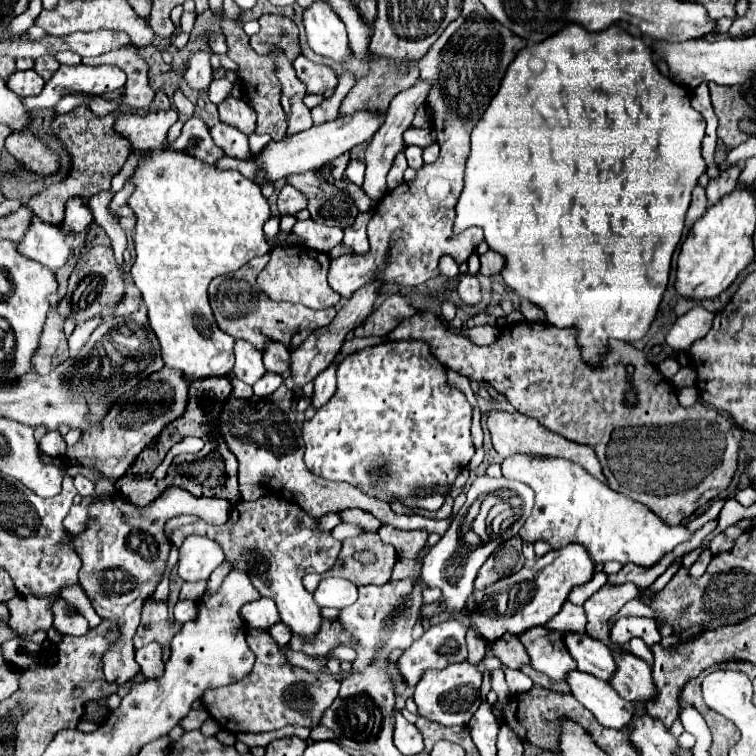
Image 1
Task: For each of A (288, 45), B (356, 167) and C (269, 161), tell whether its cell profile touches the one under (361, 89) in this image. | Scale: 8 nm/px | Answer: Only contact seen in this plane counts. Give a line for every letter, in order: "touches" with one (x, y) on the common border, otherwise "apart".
A: apart
B: apart
C: touches (360, 111)

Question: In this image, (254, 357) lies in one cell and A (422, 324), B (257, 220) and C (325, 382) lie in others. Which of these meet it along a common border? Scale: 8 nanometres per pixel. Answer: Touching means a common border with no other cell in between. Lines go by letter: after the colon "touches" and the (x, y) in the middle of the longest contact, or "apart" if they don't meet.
A: apart
B: touches (234, 356)
C: apart

